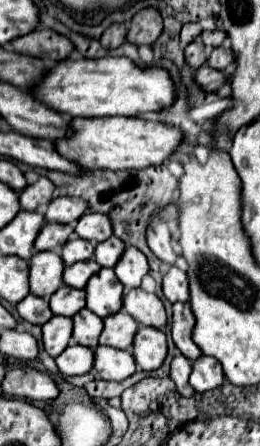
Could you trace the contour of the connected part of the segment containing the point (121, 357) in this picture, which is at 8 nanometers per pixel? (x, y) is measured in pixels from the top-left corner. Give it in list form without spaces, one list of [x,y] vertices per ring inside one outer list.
[[[110,346],[94,348],[94,370],[102,380],[124,380],[134,374],[136,364],[128,350],[114,350]]]

